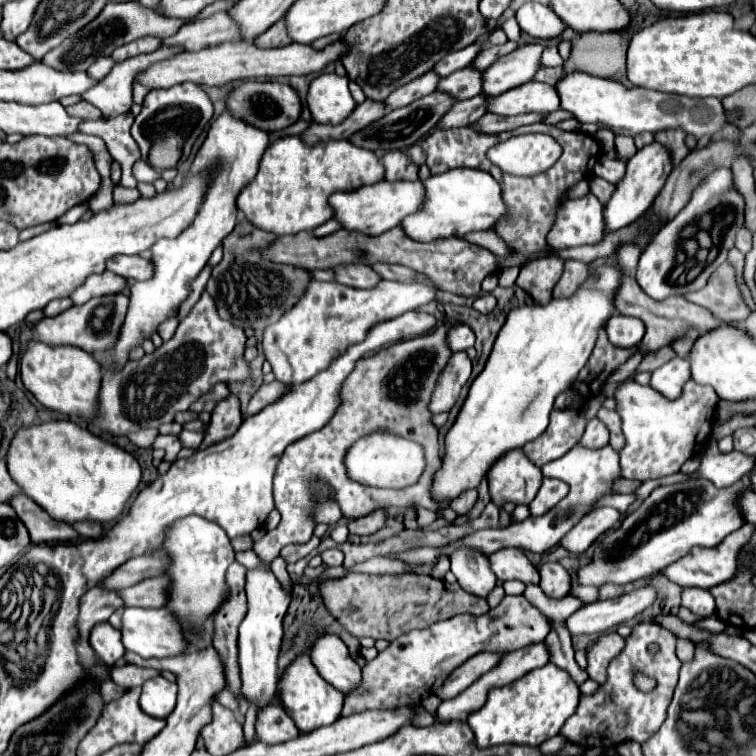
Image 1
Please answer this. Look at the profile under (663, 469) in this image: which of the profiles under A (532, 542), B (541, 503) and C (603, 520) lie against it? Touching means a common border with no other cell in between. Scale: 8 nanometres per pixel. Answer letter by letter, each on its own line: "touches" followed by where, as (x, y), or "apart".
A: touches (619, 463)
B: apart
C: apart

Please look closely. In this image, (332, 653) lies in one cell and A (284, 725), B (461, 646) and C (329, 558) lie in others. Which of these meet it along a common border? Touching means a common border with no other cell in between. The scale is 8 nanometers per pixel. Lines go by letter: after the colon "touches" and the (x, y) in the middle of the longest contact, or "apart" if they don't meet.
A: apart
B: touches (360, 685)
C: apart

